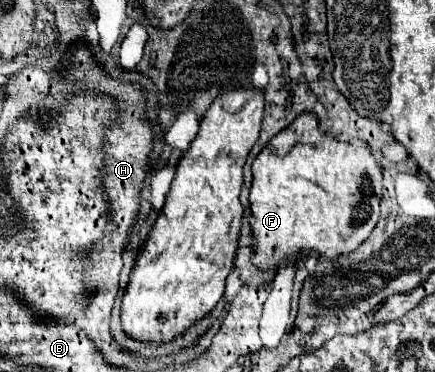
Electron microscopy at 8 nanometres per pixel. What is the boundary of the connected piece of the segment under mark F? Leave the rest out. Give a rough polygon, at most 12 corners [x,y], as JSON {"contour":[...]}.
{"contour":[[313,115],[251,169],[261,271],[347,255],[379,219],[371,149]]}

